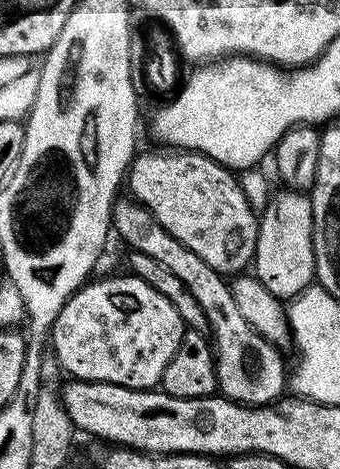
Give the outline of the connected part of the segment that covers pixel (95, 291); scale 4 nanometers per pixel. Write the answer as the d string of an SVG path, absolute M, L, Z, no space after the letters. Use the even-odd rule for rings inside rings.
M104 275L81 285L68 302L58 311L50 334L50 349L56 352L60 365L72 379L82 381L105 381L131 389L156 389L166 371L166 363L174 357L178 343L185 331L185 323L178 311L154 287L147 285L141 277L127 275Z

